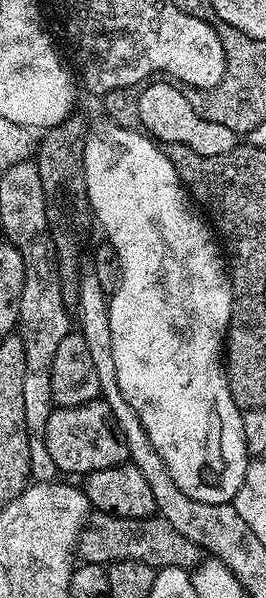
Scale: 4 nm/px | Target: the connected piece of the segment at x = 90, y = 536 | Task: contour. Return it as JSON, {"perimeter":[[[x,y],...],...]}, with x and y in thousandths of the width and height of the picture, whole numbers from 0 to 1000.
{"perimeter":[[[353,858],[335,863],[331,873],[312,880],[305,895],[286,903],[286,928],[316,941],[380,941],[410,945],[447,941],[477,935],[481,938],[526,938],[541,945],[583,952],[605,948],[703,948],[726,952],[752,940],[752,916],[692,891],[662,891],[632,871],[605,865],[568,865],[560,868],[485,868],[481,865],[436,865],[432,861],[387,861]]]}

